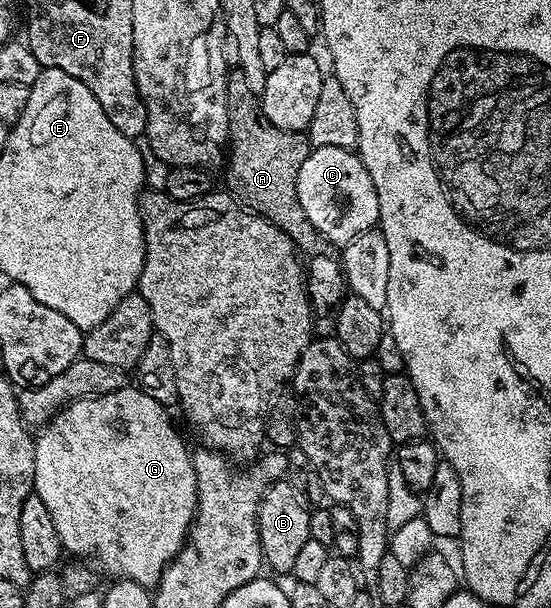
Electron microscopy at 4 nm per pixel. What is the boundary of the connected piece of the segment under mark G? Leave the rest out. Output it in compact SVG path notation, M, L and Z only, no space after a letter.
M129 384L120 390L109 394L102 394L94 398L79 398L60 410L46 425L35 435L36 450L34 451L34 493L46 504L50 512L50 520L54 520L54 528L58 528L58 540L65 551L68 550L72 556L79 556L81 559L91 559L91 554L100 561L99 569L105 575L113 574L113 579L119 580L129 578L139 586L155 587L159 582L164 567L172 561L174 555L184 546L188 540L188 527L191 526L196 515L196 473L190 453L190 446L184 443L182 435L176 431L172 423L169 411L158 400L146 396L135 385Z

